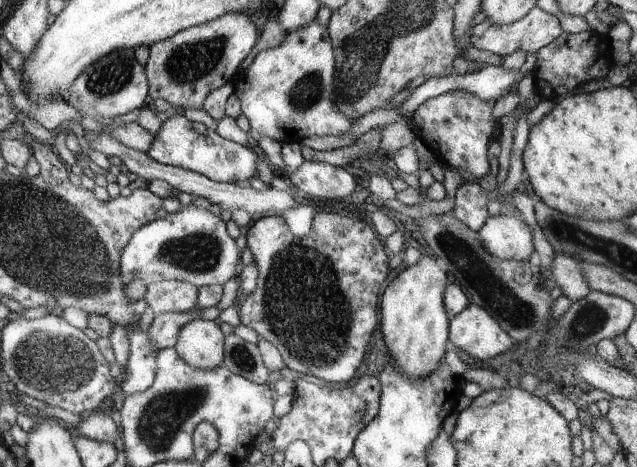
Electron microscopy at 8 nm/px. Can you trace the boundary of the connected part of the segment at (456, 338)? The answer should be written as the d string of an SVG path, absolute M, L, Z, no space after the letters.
M469 303L462 312L451 317L452 346L470 356L484 362L512 348L513 338L487 309Z

